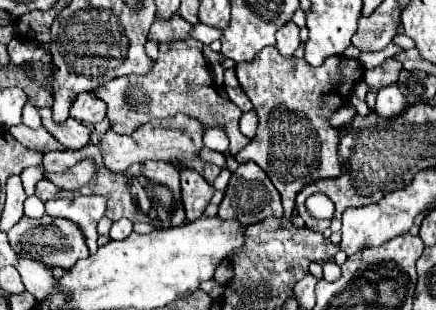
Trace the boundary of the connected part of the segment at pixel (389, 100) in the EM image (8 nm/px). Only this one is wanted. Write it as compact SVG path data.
M392 84L392 86L386 86L378 92L376 96L376 106L374 106L374 112L384 118L384 120L392 120L394 116L400 116L408 110L408 102L404 100L404 96L400 94L398 86Z

